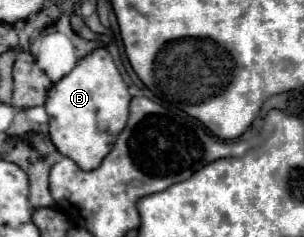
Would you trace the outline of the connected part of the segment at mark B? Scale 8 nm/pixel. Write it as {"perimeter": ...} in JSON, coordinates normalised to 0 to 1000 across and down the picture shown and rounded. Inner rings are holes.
{"perimeter":[[[319,203],[286,228],[214,329],[181,346],[155,397],[148,464],[168,498],[161,565],[181,624],[253,684],[266,717],[313,717],[372,624],[385,565],[411,540],[424,498],[431,405],[405,346],[365,228]]]}

